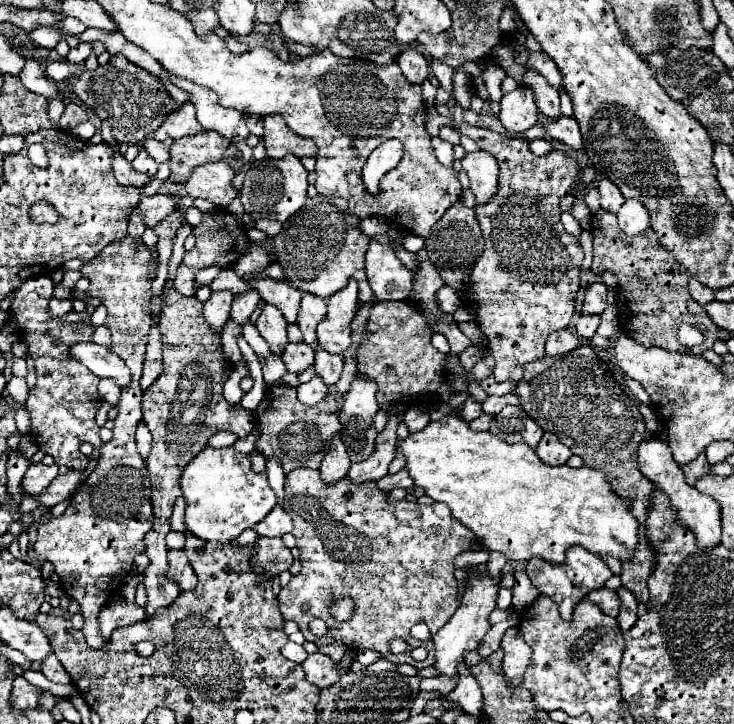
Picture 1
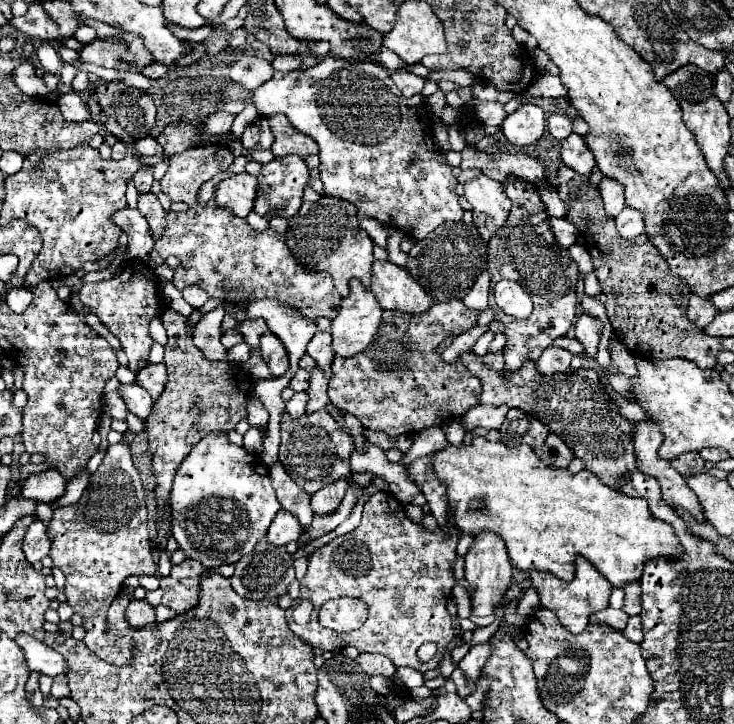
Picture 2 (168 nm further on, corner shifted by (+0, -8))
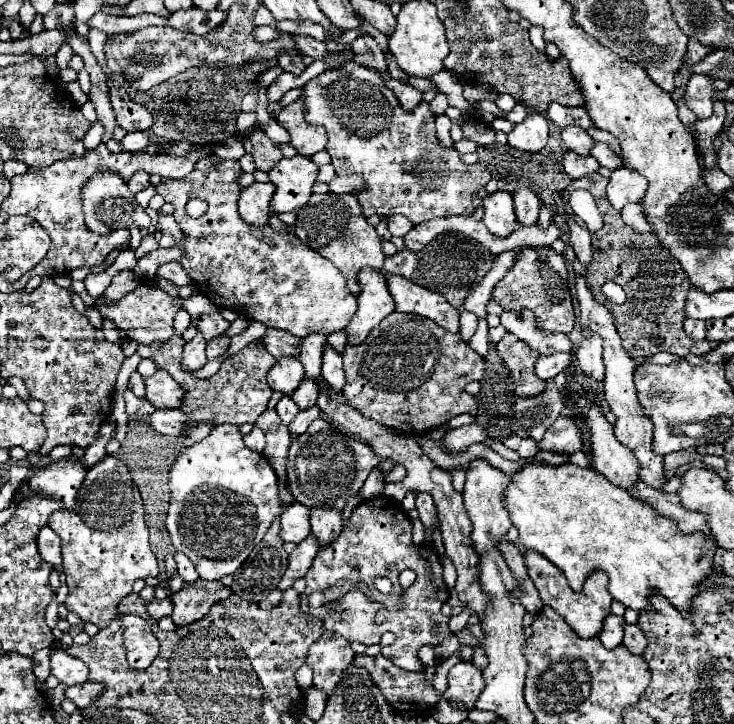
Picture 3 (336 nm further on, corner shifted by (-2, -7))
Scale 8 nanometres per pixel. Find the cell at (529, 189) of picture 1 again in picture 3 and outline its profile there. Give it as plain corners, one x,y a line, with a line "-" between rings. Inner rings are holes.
524,247
514,269
510,269
506,277
494,287
492,297
502,305
502,309
532,309
536,313
538,325
546,333
570,333
576,321
564,257
550,247

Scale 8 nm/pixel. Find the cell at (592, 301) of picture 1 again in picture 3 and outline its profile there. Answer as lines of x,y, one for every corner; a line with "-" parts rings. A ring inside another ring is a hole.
592,337
592,339
584,339
580,349
576,351
576,365
578,369
594,379
594,381
602,381
604,379
604,363
602,363
602,341
600,337

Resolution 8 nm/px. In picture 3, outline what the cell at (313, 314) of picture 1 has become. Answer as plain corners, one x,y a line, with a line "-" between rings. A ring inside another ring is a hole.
326,345
324,351
324,365
322,365
322,379
334,389
342,391
346,379
344,379
344,365
342,365
342,355
338,355
330,345

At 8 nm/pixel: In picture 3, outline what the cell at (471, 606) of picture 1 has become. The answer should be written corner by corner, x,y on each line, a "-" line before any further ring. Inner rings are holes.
474,459
466,471
466,485
462,489
462,495
464,495
464,505
468,511
468,517
474,525
472,541
474,541
474,549
478,555
496,547
500,537
506,535
512,525
510,517
508,517
508,509
504,507
504,487
508,487
508,483
510,483
510,477
504,475
500,469
492,467
484,459

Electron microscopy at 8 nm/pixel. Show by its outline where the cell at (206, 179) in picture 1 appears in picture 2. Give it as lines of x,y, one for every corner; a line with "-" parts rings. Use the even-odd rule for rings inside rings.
236,174
222,180
214,190
214,202
220,208
228,208
234,216
248,216
256,196
256,176

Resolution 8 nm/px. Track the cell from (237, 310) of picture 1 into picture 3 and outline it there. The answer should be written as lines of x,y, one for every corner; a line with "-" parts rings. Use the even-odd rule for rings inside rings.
268,329
264,339
262,339
266,351
274,355
276,359
280,357
298,357
300,355
300,339
294,335
288,335
286,331
278,329

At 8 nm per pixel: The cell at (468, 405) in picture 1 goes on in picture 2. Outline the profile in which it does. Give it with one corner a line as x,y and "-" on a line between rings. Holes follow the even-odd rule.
462,352
460,360
482,382
480,404
506,404
542,420
542,424
546,424
550,432
560,436
574,452
574,456
584,462
586,470
594,472
610,488
622,490
620,482
624,482
628,474
636,470
636,456
632,446
634,424
618,412
618,404
606,392
596,370
580,368
564,374
542,376
540,372
536,372
536,364
532,360
526,360
524,366
512,374
506,370
494,370
494,360
502,360
502,352
486,356

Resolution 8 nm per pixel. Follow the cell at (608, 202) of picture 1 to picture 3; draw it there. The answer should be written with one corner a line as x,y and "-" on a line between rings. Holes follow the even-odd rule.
622,167
622,169
612,171
610,175
608,201
612,203
614,209
620,211
624,205
632,201
640,201
646,189
648,189
648,183
644,177
640,177
640,173

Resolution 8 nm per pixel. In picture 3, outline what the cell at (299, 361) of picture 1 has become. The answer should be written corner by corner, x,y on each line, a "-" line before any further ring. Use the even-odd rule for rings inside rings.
304,379
302,385
294,391
292,399
298,405
298,409
306,409
306,407
316,405
316,399
318,399
318,387
316,387
316,383
312,379

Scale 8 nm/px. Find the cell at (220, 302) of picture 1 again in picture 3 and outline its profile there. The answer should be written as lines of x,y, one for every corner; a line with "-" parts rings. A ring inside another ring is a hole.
196,333
196,337
192,341
188,341
184,345
184,357
182,357
182,367
186,371
196,371
200,367
206,365
206,341
200,333

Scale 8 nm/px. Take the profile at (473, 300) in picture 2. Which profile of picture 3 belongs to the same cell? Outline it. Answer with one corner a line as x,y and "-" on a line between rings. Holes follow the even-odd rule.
496,191
484,197
484,225
496,237
508,237
518,229
514,201
506,191

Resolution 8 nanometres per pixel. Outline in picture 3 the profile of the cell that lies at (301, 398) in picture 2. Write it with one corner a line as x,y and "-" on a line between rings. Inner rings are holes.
284,395
284,397
278,401
278,405
276,405
276,413
280,415
280,419
282,419
286,425
292,423
292,419
298,415
298,411
300,411
300,409
296,409
296,403
292,403
292,399
286,397
286,395

